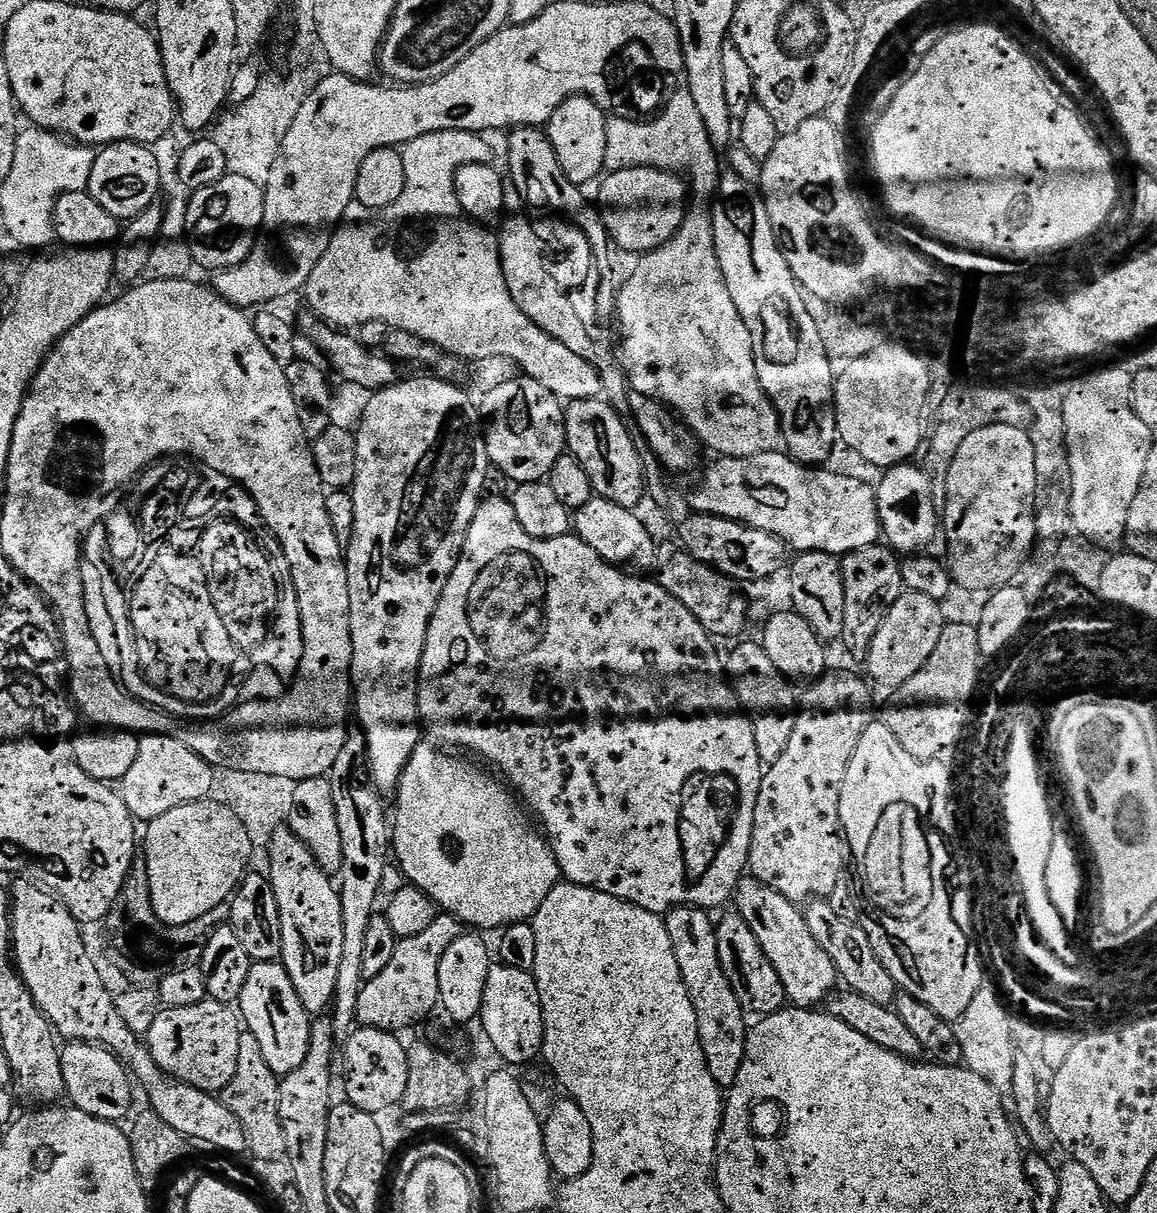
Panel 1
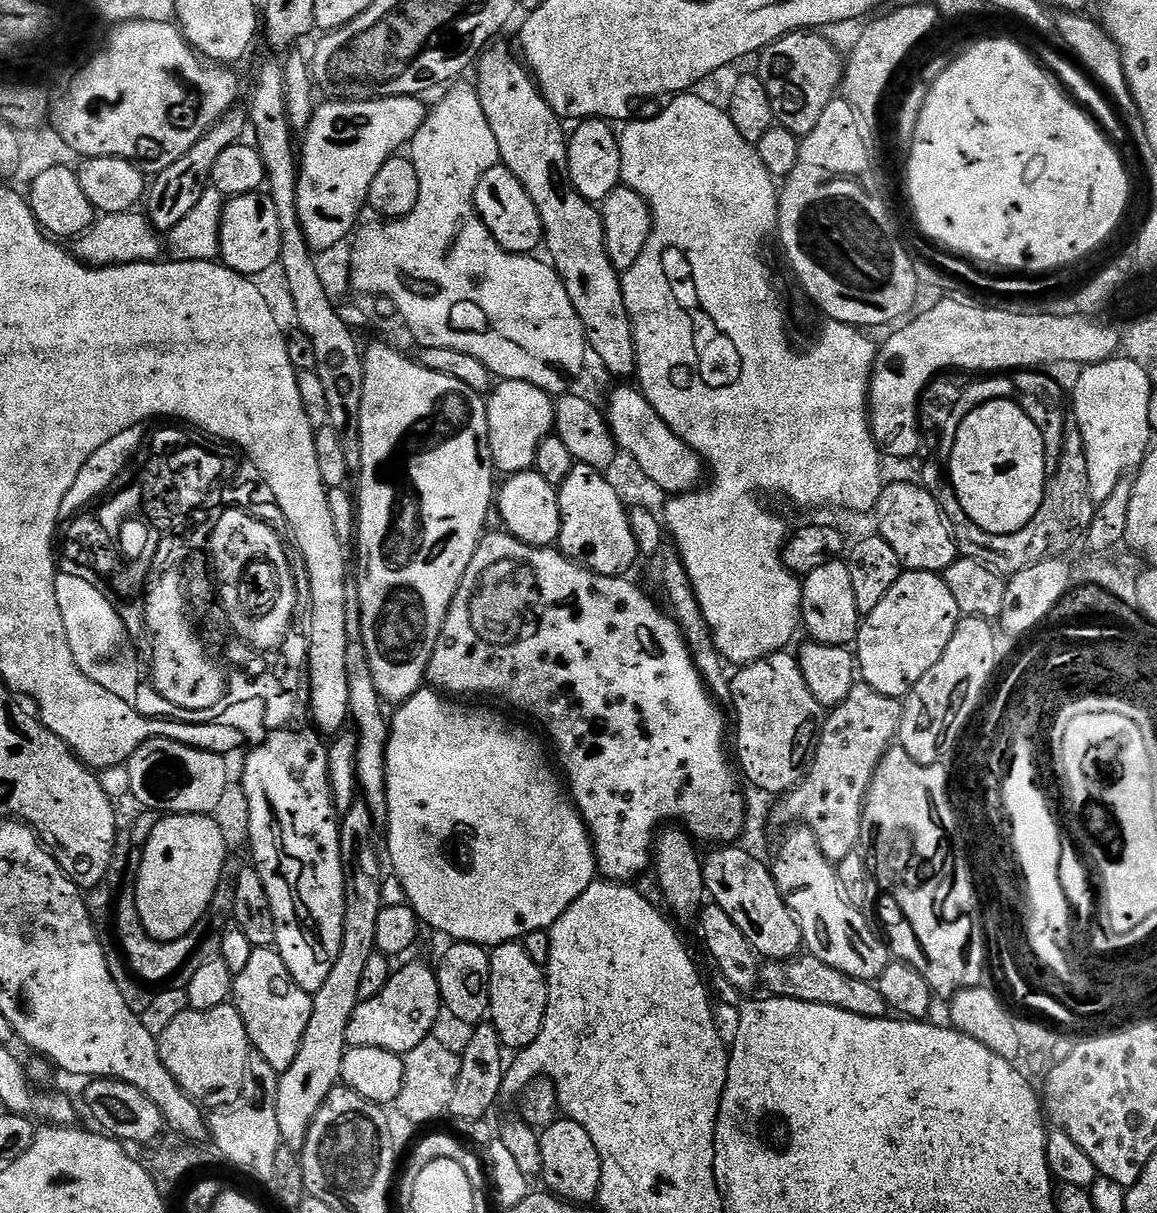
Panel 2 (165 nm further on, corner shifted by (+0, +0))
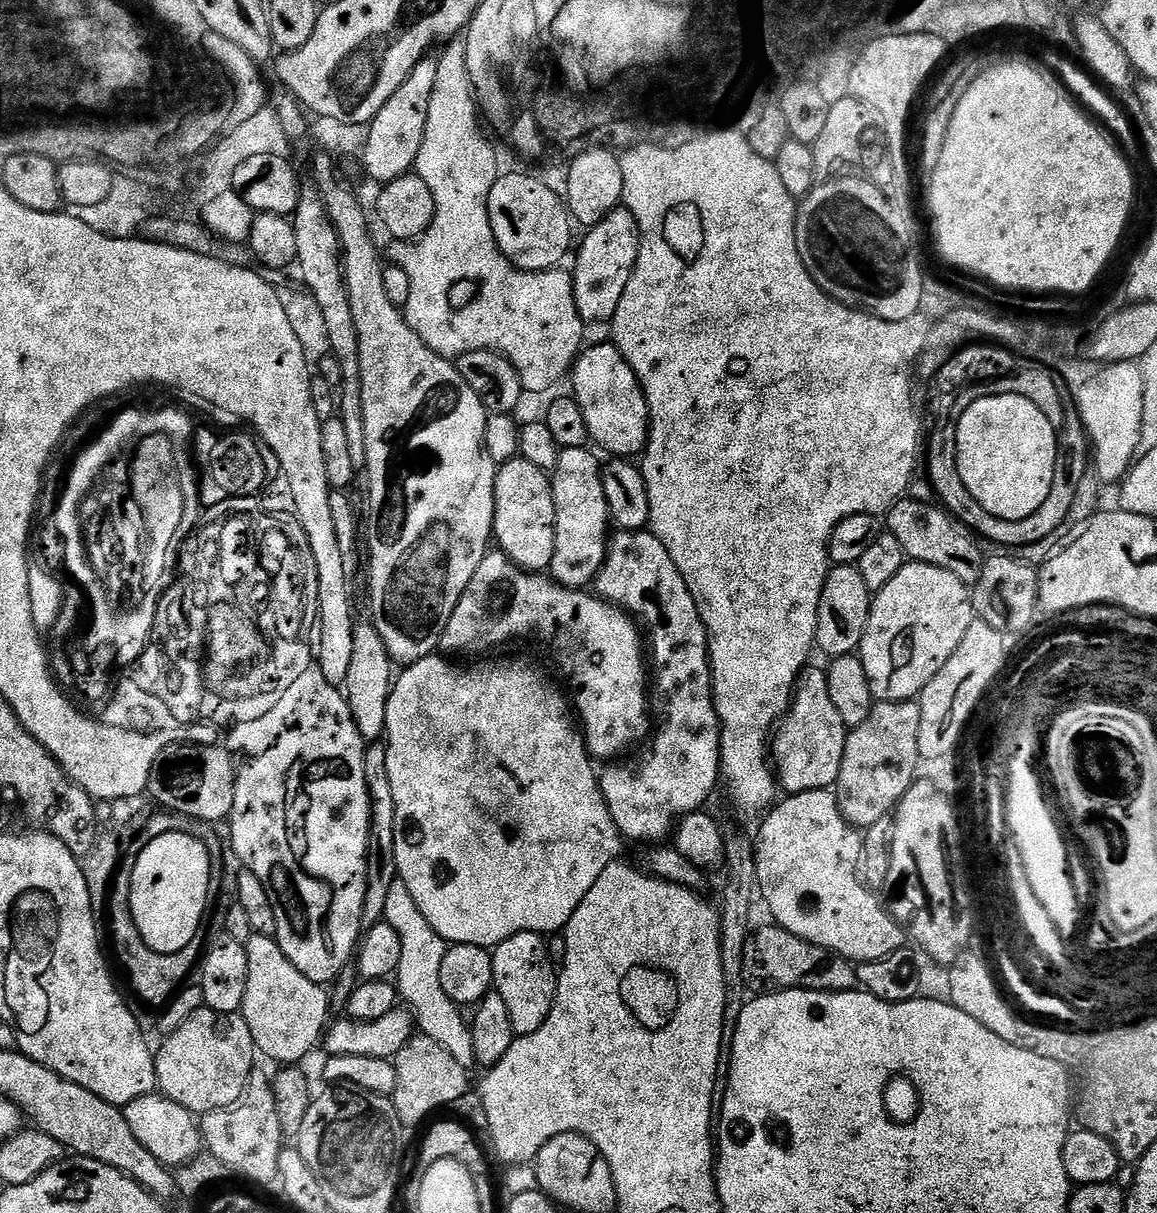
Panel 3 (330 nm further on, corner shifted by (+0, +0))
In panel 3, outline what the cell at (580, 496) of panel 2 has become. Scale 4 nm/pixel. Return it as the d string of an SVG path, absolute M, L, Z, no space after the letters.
M587 447L565 448L561 451L555 470L550 474L554 510L556 511L556 537L554 538L554 558L550 569L551 579L564 588L587 589L595 581L600 567L608 553L610 539L610 517L606 506L606 490L602 490L601 461L596 461L597 453L588 452Z

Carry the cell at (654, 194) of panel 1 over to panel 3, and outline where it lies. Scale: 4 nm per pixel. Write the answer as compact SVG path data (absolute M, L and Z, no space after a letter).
M621 206L583 235L572 277L578 314L585 324L607 324L614 318L622 290L626 290L626 282L630 282L630 274L638 262L640 227L632 211Z

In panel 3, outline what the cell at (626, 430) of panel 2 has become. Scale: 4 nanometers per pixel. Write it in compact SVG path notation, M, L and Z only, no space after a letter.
M605 342L593 343L591 346L585 347L576 357L576 363L572 365L570 381L573 384L573 397L582 410L582 418L586 418L591 443L593 445L596 443L597 449L605 448L609 452L607 455L612 458L639 457L648 444L648 403L635 370L626 362L626 358L622 358L616 345Z

